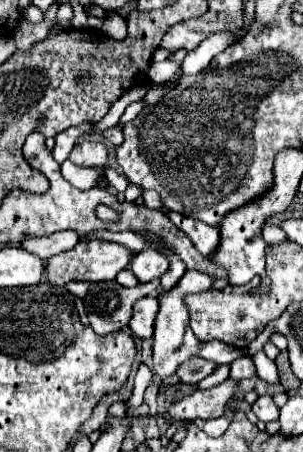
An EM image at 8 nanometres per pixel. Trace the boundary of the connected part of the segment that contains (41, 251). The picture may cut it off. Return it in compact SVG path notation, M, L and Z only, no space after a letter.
M66 230L66 232L56 232L56 234L50 234L50 236L42 236L42 238L26 238L24 242L20 242L20 246L24 250L40 256L42 260L46 260L46 258L52 258L60 252L72 250L78 242L80 242L80 236L72 230Z

